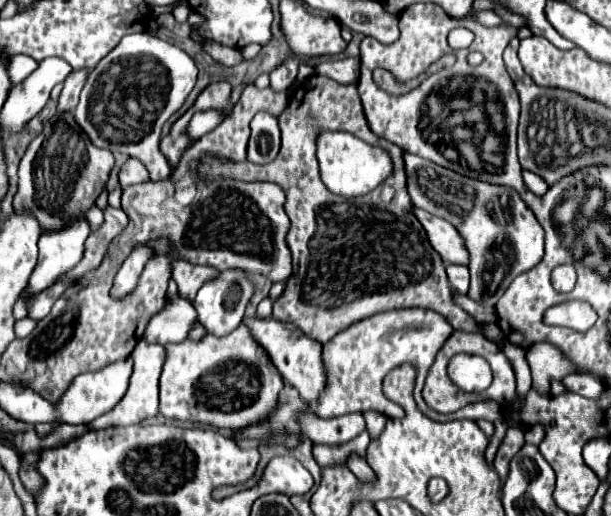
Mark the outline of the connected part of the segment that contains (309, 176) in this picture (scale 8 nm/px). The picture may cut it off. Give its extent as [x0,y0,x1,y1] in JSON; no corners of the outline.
[199,75,479,343]

